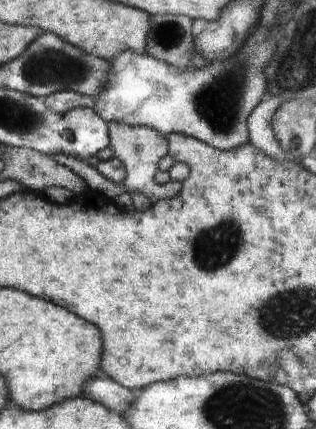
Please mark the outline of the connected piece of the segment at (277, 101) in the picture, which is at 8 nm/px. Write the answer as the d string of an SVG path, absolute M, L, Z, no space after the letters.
M267 96L256 105L254 112L248 117L247 126L250 129L250 142L258 150L265 152L270 158L277 161L294 161L295 154L286 152L275 137L272 128L274 113L282 106L281 96Z

